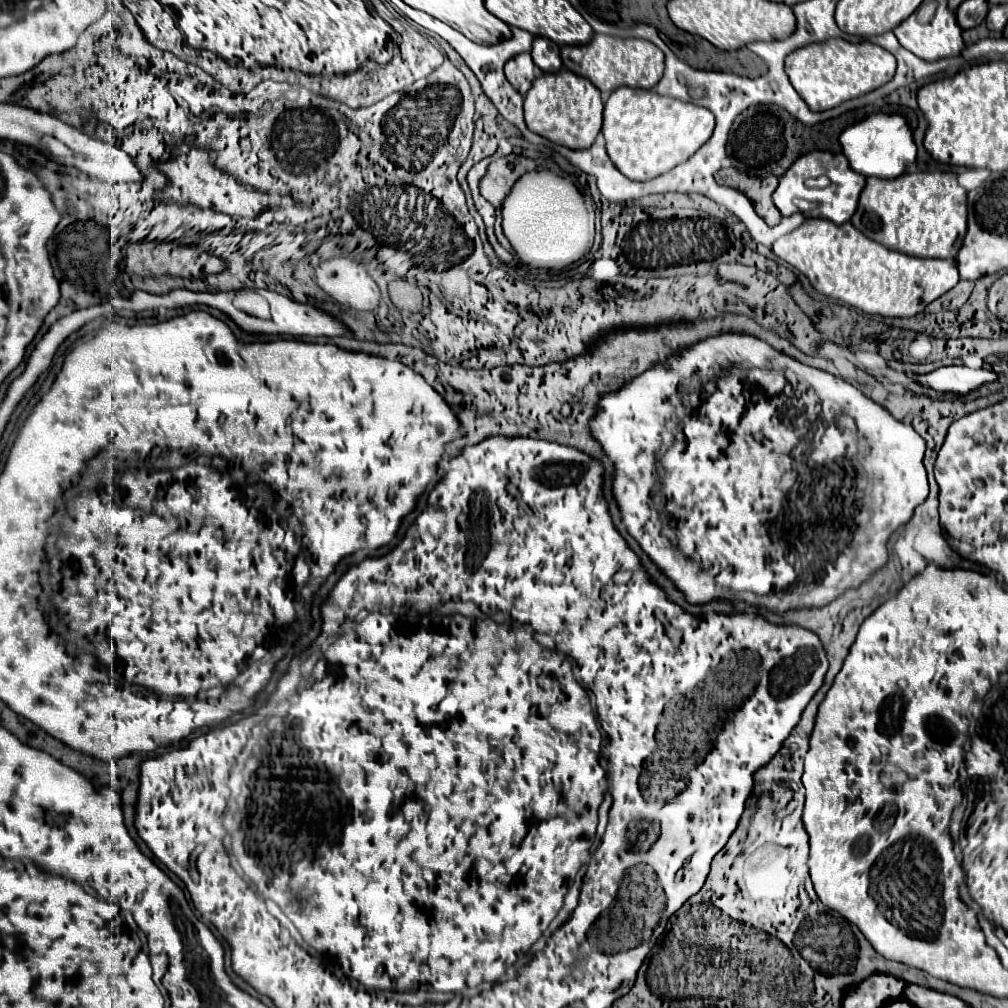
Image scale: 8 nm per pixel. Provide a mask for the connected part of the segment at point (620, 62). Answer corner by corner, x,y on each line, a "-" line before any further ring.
595,35
587,45
561,47
563,65
589,79
599,91
611,93
617,87
655,89
663,75
663,51
645,39
621,39
613,35

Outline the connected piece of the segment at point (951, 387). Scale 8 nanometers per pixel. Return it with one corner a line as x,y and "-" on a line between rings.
941,367
929,375
919,375
919,383
929,385
935,391
951,393
969,393
971,389
981,387
983,383
995,381
997,375
987,369
969,369
969,367

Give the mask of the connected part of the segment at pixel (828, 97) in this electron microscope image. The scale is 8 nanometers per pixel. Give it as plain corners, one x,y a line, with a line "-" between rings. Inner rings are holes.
829,39
809,43
789,53
785,59
785,71
809,109
825,111
891,81
895,75
895,57
871,41
849,43
845,39

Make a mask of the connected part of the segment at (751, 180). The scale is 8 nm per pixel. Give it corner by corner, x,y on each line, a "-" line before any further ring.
729,169
725,173
725,183
743,191
755,211
769,223
769,225
777,225
779,219
781,219
781,213
775,209
775,205
771,203
771,195
777,187
777,177
765,177
765,179
759,179
759,177
751,177
751,175
745,175
745,173
739,173
735,169

